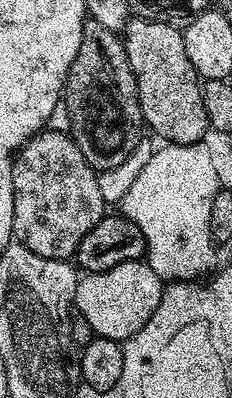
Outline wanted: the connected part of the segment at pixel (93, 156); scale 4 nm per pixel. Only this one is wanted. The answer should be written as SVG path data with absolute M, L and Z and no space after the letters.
M88 18L83 24L81 49L73 57L73 65L67 74L65 102L70 123L69 134L85 161L96 172L103 172L121 165L134 151L139 139L144 138L145 124L137 81L129 65L122 38L116 32L105 29L96 19Z

